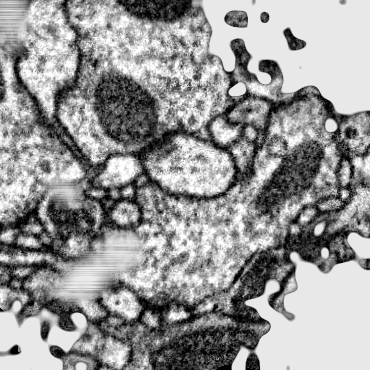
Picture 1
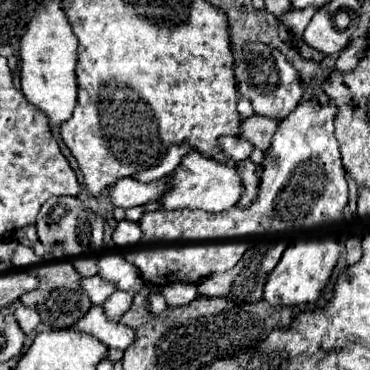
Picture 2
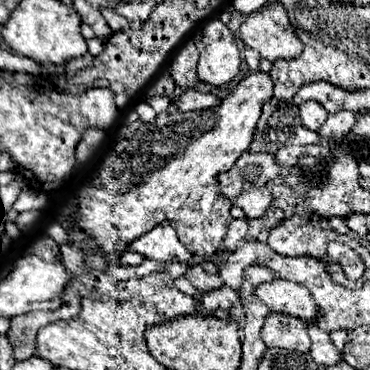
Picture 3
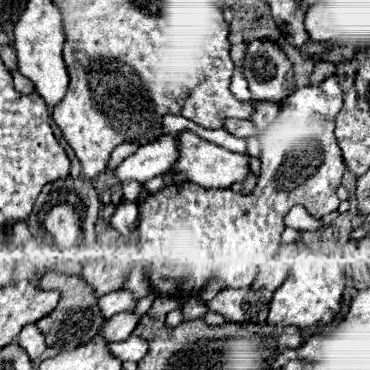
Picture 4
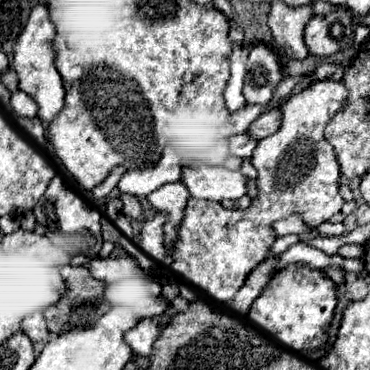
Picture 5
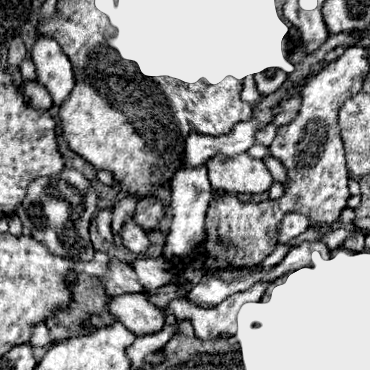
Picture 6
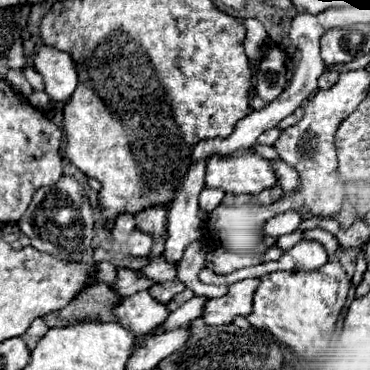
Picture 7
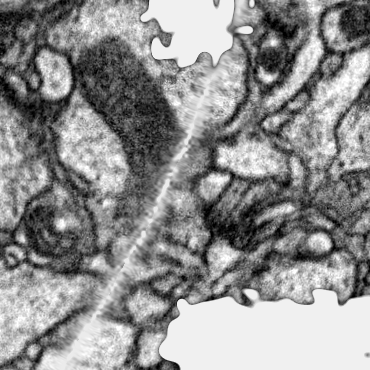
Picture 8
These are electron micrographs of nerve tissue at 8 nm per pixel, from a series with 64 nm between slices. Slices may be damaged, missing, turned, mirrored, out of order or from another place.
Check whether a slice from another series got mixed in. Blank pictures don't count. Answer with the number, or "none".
3

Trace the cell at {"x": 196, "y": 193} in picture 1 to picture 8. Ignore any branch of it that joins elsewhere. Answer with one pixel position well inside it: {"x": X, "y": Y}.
{"x": 253, "y": 154}

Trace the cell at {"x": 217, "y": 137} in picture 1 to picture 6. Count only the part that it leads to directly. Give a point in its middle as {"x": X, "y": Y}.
{"x": 266, "y": 134}

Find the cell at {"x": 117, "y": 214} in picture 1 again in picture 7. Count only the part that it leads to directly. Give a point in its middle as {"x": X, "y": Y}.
{"x": 140, "y": 244}

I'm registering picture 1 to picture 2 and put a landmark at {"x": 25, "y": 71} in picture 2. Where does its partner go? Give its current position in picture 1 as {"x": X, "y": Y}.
{"x": 24, "y": 58}

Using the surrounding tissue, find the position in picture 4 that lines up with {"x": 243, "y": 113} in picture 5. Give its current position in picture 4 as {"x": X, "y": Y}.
{"x": 251, "y": 101}

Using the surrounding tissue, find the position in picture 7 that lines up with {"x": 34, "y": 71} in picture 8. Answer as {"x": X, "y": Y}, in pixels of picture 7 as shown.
{"x": 36, "y": 72}

